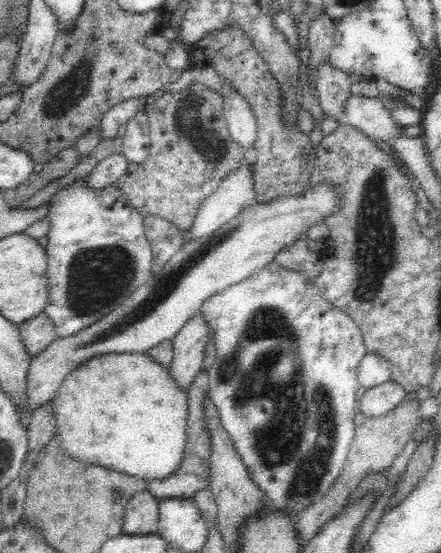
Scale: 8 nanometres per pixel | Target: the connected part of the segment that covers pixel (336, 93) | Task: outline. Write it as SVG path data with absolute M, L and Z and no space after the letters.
M326 61L318 68L317 91L320 106L324 114L337 122L337 126L344 125L346 115L346 101L354 93L351 91L352 82L349 74L336 69Z

